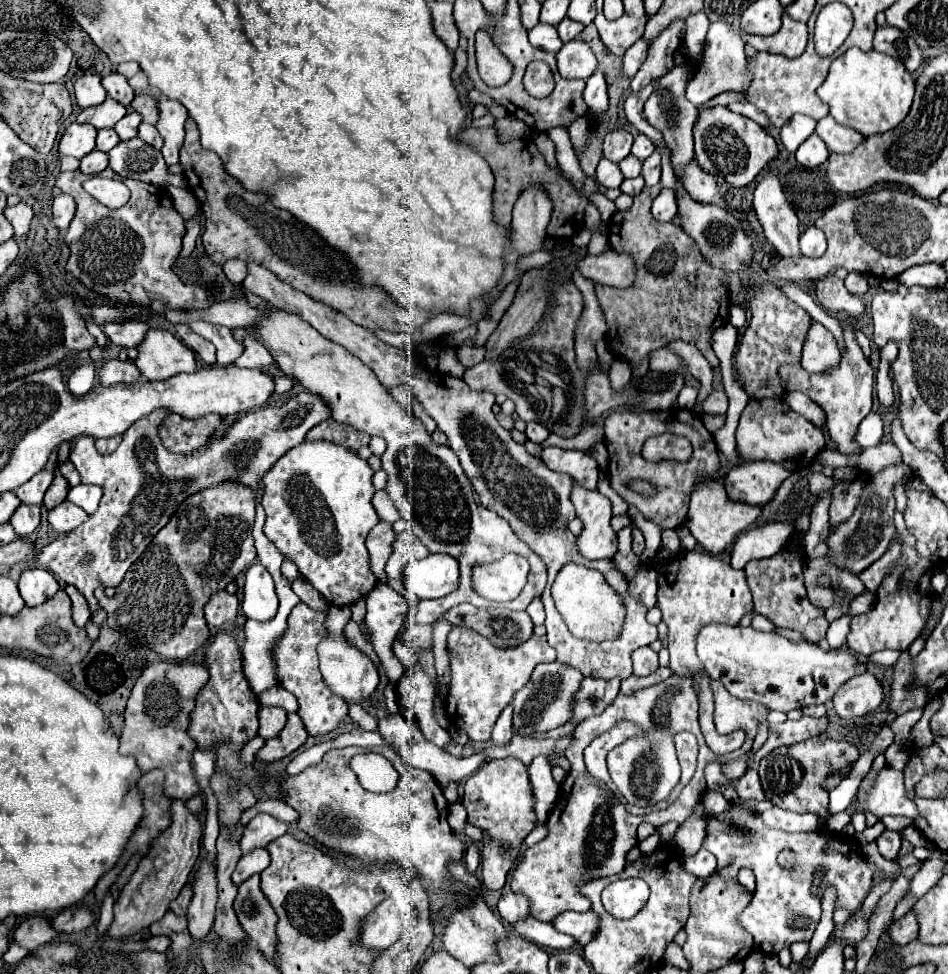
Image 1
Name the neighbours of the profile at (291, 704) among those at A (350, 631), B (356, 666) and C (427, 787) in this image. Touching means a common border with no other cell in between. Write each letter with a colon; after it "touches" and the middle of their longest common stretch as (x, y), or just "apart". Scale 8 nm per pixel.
A: apart
B: apart
C: apart

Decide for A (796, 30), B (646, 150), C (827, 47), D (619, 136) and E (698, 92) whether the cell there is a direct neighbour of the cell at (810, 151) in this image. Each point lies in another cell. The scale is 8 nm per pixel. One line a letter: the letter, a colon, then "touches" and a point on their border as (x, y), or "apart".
A: apart
B: apart
C: apart
D: apart
E: apart

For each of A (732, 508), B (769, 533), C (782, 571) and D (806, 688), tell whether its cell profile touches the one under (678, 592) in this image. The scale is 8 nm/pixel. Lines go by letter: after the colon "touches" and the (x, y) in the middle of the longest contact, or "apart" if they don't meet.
A: touches (711, 553)
B: touches (735, 568)
C: touches (749, 589)
D: touches (696, 644)

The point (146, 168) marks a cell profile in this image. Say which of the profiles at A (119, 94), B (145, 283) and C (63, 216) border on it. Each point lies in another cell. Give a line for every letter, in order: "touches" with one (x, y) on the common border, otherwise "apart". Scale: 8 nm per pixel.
A: apart
B: touches (144, 182)
C: apart

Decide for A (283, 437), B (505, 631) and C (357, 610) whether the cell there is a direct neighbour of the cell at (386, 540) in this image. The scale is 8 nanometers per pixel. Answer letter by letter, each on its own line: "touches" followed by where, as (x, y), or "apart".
A: apart
B: apart
C: apart

